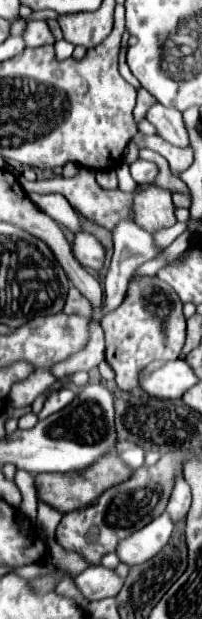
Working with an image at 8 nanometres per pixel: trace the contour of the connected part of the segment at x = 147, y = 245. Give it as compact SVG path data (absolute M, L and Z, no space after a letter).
M121 221L113 229L115 253L111 259L109 273L105 277L105 303L103 313L117 307L125 295L125 283L131 279L137 267L145 261L157 259L163 253L163 247L155 245L153 235L137 227L133 221Z

